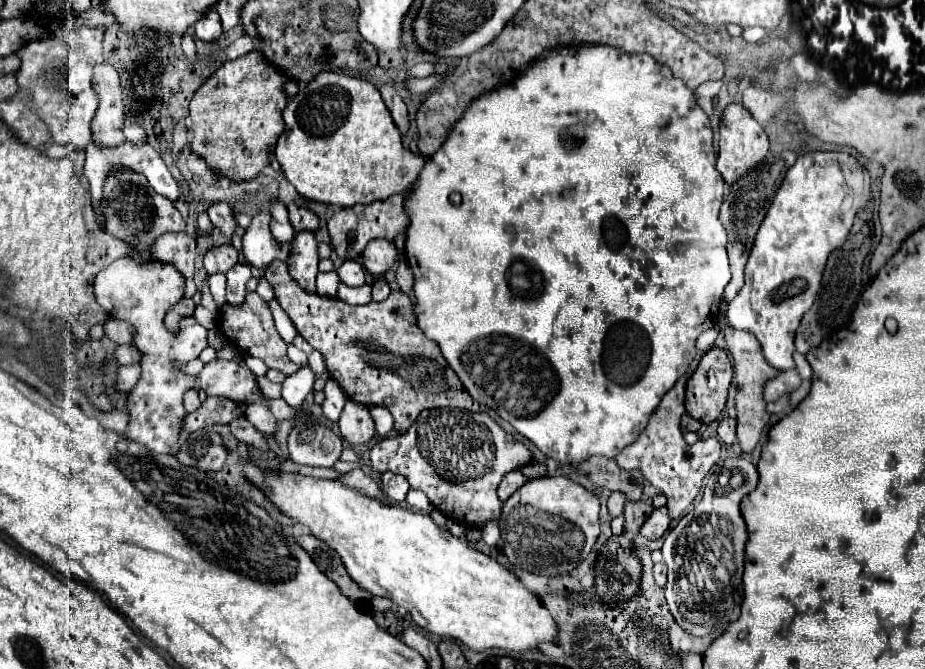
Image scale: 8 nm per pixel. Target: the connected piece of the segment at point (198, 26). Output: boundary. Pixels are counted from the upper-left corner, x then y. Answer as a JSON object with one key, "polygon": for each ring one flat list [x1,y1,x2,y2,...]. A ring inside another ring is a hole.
{"polygon":[[206,12,206,16,202,16,196,24,194,24,194,34,204,40,204,42,210,42,210,40,216,40,220,34,222,34,222,26,218,22,218,14,216,12]]}

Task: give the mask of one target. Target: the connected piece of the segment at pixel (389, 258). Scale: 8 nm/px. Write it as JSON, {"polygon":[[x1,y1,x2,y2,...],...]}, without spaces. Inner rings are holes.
{"polygon":[[372,240,362,252,364,268,372,276,384,274,388,268,394,266,396,260,398,260,398,252,396,252,394,244,388,242,388,240]]}

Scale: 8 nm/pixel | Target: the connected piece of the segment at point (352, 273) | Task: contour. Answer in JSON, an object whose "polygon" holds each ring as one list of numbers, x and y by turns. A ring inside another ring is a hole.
{"polygon":[[346,260,336,272,340,276,340,282,344,282,346,286,364,286,366,284,366,272,362,264,356,260]]}

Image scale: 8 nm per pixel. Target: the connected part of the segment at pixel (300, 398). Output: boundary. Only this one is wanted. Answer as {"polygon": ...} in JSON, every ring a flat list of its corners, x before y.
{"polygon":[[310,366,300,368,298,372,290,374,284,382,282,382,282,400,294,408,302,406,302,402,306,400,308,392,314,386,314,374,310,370]]}

